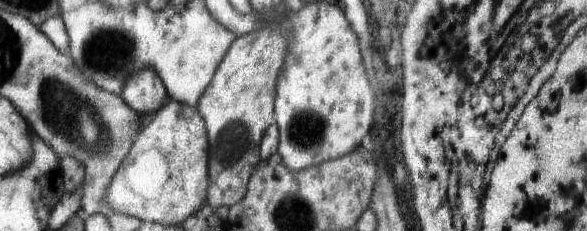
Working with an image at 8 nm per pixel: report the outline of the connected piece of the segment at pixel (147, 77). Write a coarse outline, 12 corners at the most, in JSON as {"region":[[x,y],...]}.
{"region":[[154,68],[126,80],[122,100],[152,116],[169,100]]}

